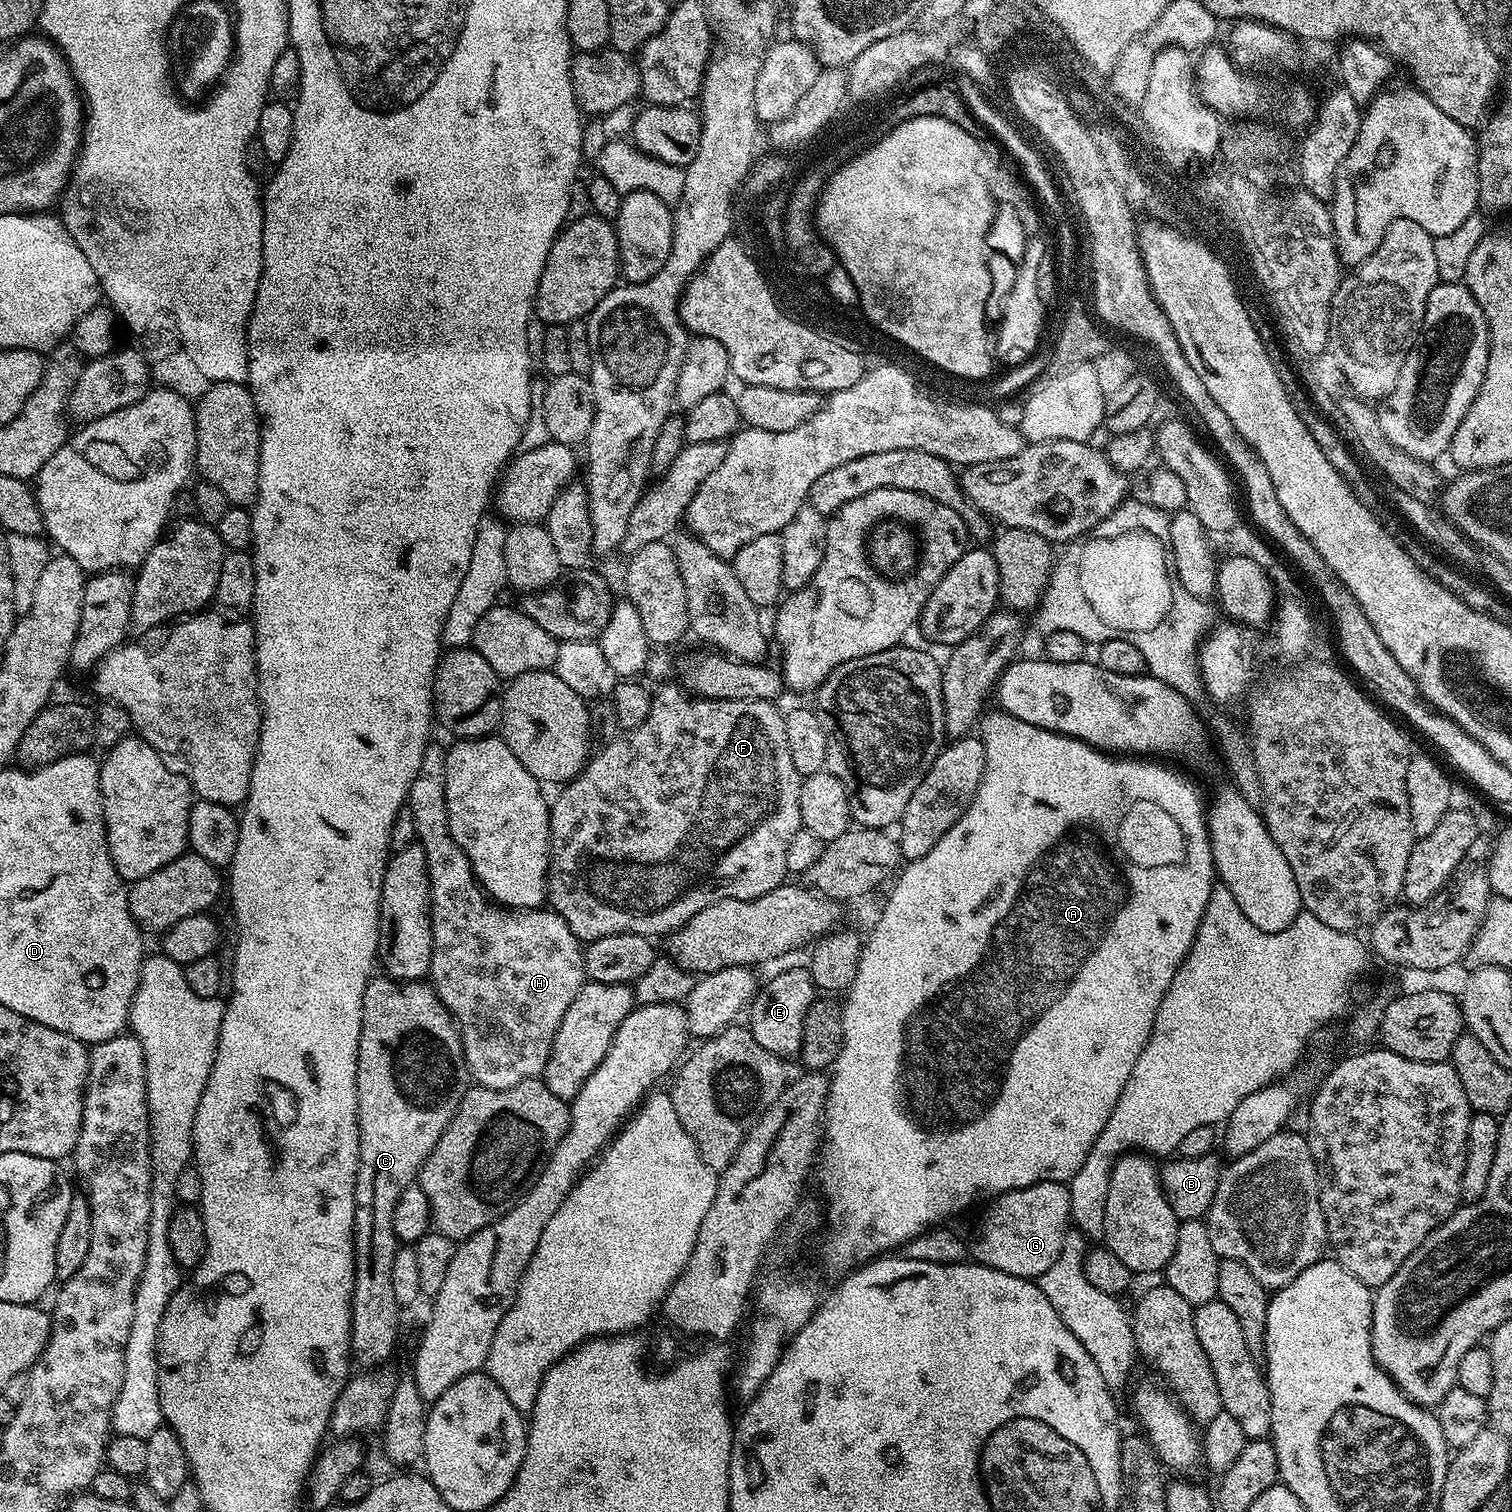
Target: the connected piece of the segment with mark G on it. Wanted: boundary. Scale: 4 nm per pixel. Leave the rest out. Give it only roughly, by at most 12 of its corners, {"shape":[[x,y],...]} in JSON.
{"shape":[[1057,1180],[1001,1193],[968,1246],[973,1261],[1039,1279],[1072,1212]]}

